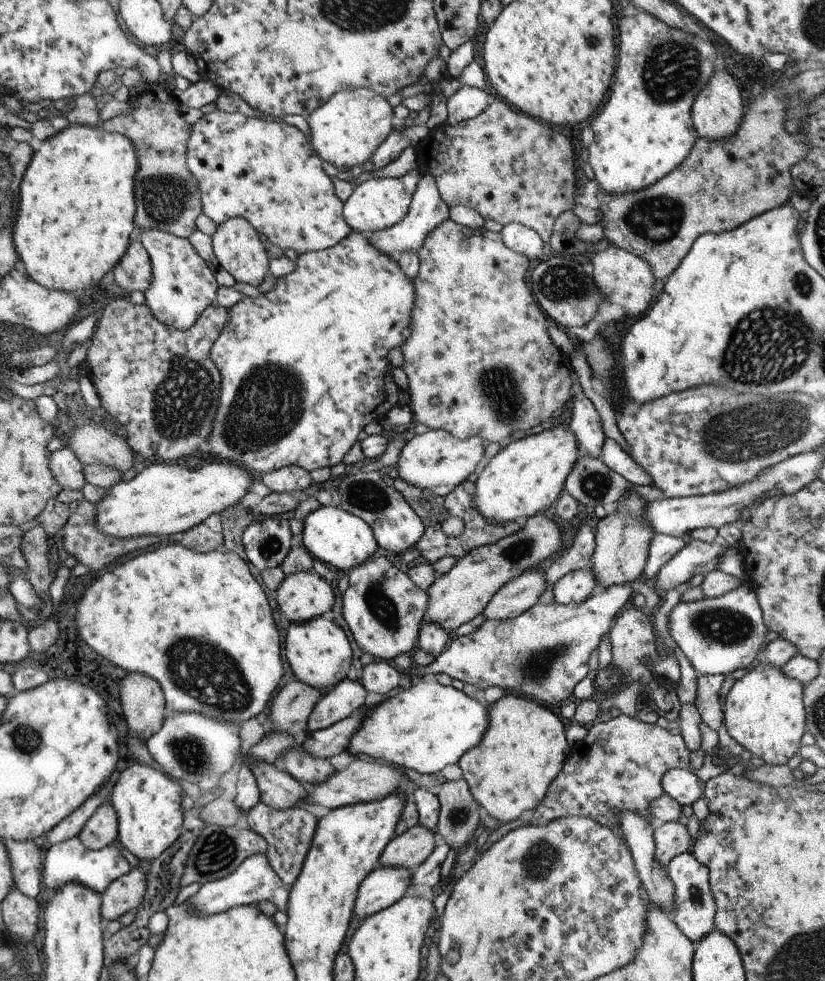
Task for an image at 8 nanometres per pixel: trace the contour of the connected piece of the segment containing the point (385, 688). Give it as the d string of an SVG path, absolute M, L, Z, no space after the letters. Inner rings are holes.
M374 661L363 667L359 680L368 692L382 694L385 697L403 685L404 676L388 662Z

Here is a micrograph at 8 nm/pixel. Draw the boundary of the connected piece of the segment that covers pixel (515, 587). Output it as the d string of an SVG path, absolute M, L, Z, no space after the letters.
M545 567L528 570L498 590L482 612L485 620L508 620L532 608L546 590Z

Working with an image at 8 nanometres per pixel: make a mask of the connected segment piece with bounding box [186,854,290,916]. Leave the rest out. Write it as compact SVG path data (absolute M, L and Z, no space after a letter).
M254 854L246 858L232 874L203 884L196 894L187 898L186 904L204 916L226 912L240 905L258 904L258 902L272 902L278 910L285 912L289 894L289 888L274 872L266 854Z

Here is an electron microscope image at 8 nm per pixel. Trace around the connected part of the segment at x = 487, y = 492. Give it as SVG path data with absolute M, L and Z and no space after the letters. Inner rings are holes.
M568 424L552 429L539 429L525 438L509 440L502 450L475 475L476 500L479 514L498 524L524 521L548 510L564 491L568 474L578 460L578 442Z

